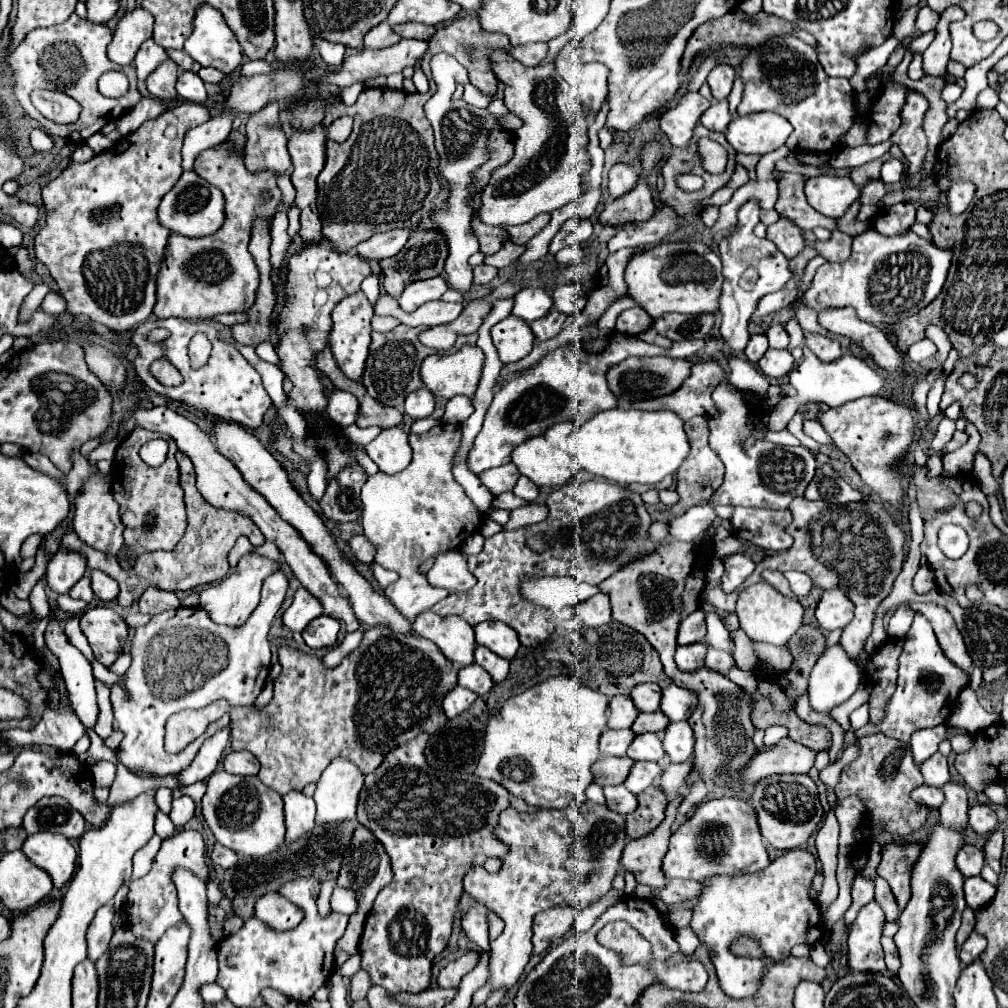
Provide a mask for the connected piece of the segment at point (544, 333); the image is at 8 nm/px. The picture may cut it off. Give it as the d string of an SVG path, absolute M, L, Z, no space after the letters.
M552 308L548 316L532 322L530 328L532 328L532 332L534 332L534 336L538 340L548 340L548 338L554 338L562 330L562 326L564 326L566 320L568 318L562 312L558 312L556 308Z

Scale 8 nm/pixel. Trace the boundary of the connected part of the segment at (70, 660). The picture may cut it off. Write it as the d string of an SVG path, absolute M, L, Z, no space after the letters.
M52 610L50 614L50 624L46 630L46 644L60 660L62 676L66 680L66 688L70 692L70 700L78 718L82 720L84 728L94 728L96 718L98 718L98 706L96 706L92 666L80 654L80 650L70 644L68 636L58 626L56 610Z

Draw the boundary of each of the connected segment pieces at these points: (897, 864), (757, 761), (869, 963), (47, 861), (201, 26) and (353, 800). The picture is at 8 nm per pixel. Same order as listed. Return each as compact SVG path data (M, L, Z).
M892 842L886 844L882 850L882 860L876 874L890 884L900 910L904 910L910 900L910 874L920 852L922 844L916 842L906 842L906 844Z
M788 736L770 746L764 752L758 752L748 766L742 770L744 786L750 788L758 780L770 774L806 774L814 766L816 752L812 748L806 748Z
M876 900L860 908L848 932L848 966L858 972L886 972L884 950L880 944L884 912Z
M38 832L34 836L28 836L22 846L22 852L36 866L48 872L54 882L54 888L58 890L70 882L76 870L76 850L60 834Z
M210 4L198 8L194 18L194 32L186 40L184 50L202 66L214 66L226 76L232 74L242 62L242 50L226 26L222 14Z
M336 758L322 772L316 782L314 800L318 806L316 824L336 824L342 820L356 818L358 792L364 786L364 774L356 768L356 764Z

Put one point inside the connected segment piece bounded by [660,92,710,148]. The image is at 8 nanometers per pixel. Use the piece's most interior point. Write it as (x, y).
(678, 123)

